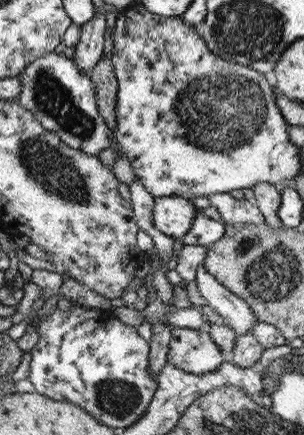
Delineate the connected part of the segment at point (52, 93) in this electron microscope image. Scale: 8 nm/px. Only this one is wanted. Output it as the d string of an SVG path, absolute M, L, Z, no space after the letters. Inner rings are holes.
M48 52L26 64L16 76L20 81L20 92L16 97L18 105L29 111L32 119L44 129L56 133L70 148L90 156L98 157L99 151L110 147L108 129L97 111L92 80L72 62L72 58Z

